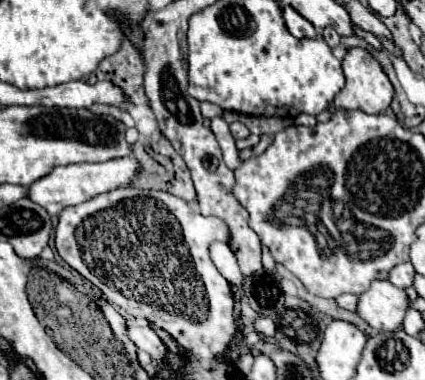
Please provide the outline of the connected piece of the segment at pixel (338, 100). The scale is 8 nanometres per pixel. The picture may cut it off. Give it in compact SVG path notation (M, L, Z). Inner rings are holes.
M351 48L347 56L343 58L343 74L345 74L345 86L343 90L335 96L333 104L337 108L347 108L347 110L363 110L365 114L381 114L389 108L393 100L393 86L389 78L385 76L383 68L379 62L363 48Z

